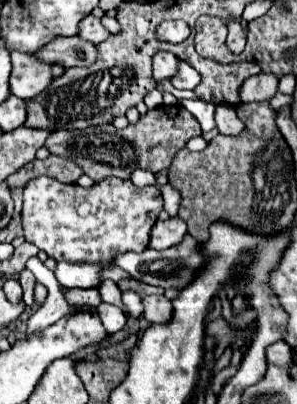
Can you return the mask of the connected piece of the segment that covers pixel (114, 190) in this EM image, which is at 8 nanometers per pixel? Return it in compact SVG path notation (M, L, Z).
M37 177L25 187L21 217L25 239L55 261L85 261L111 269L113 257L119 253L147 249L151 227L161 209L163 197L153 185L137 189L129 179L105 177L93 187L81 187Z

